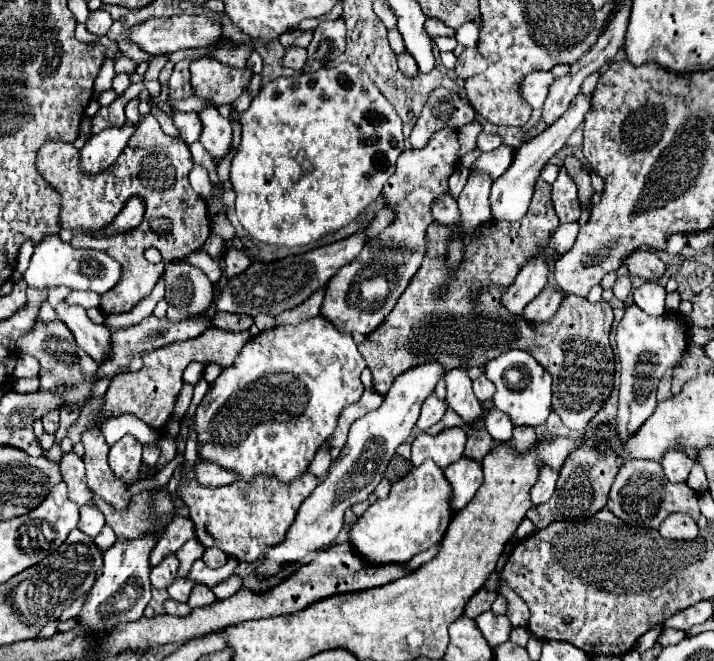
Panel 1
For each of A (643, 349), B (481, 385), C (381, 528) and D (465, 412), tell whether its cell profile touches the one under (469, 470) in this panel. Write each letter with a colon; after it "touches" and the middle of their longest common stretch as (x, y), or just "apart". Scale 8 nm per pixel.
A: apart
B: apart
C: touches (450, 492)
D: apart

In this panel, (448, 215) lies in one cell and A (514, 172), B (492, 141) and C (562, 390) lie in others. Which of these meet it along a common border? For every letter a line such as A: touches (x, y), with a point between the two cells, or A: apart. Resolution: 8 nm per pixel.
A: apart
B: apart
C: touches (445, 224)

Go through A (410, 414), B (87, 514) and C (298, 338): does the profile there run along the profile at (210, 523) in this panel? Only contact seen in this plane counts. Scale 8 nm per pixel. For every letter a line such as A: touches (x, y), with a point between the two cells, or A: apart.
A: touches (293, 521)
B: apart
C: touches (274, 477)

